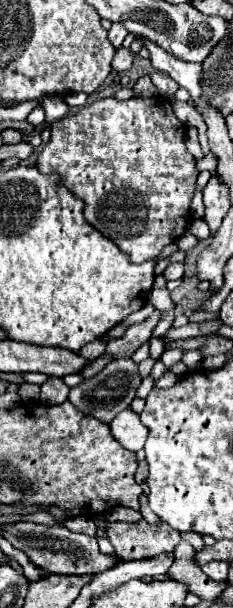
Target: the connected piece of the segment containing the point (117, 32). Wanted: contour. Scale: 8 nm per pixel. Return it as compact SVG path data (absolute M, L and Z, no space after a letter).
M112 24L112 28L108 30L108 38L114 48L120 48L126 36L128 36L128 30L124 30L120 24Z

